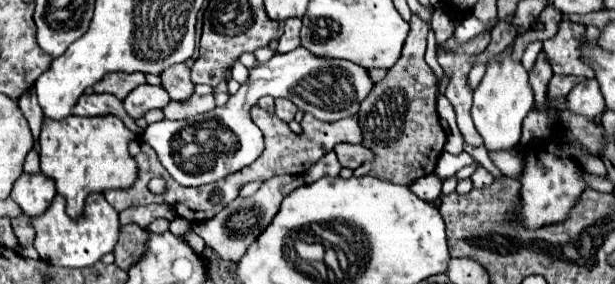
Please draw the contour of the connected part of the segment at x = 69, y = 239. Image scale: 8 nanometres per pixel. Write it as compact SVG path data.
M92 193L86 199L86 209L84 217L80 219L70 219L64 211L64 199L56 195L52 205L42 217L34 217L34 227L36 227L36 241L34 247L38 255L52 265L60 267L90 267L96 261L100 261L102 255L114 251L118 243L118 233L120 233L120 221L118 213L110 203L106 203L104 195Z

